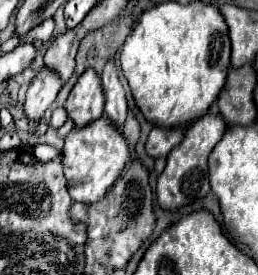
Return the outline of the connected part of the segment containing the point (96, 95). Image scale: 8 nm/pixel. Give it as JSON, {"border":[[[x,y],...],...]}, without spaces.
{"border":[[[89,68],[81,74],[77,84],[73,86],[65,102],[65,110],[69,118],[75,122],[75,126],[85,126],[103,116],[103,108],[105,108],[105,94],[101,90],[99,74],[93,68]]]}

